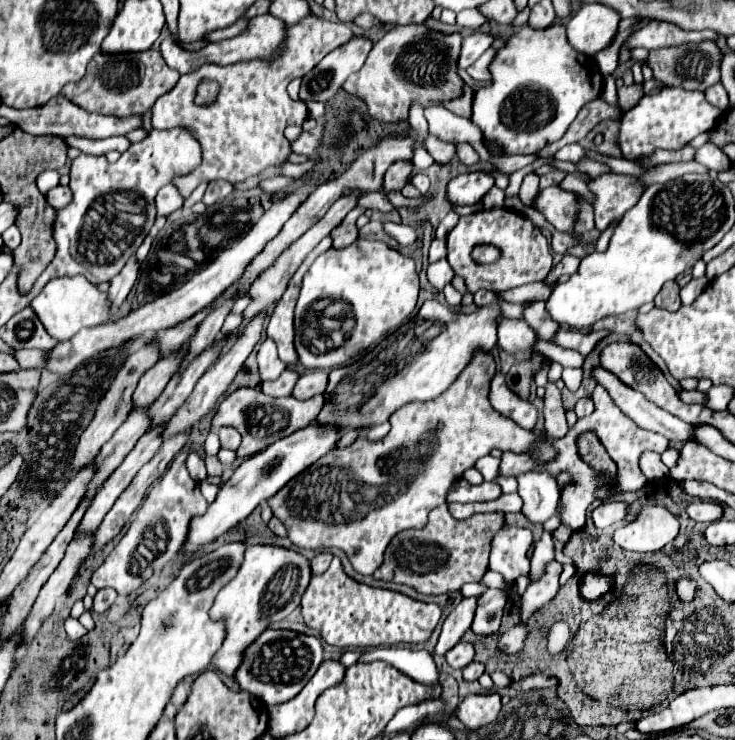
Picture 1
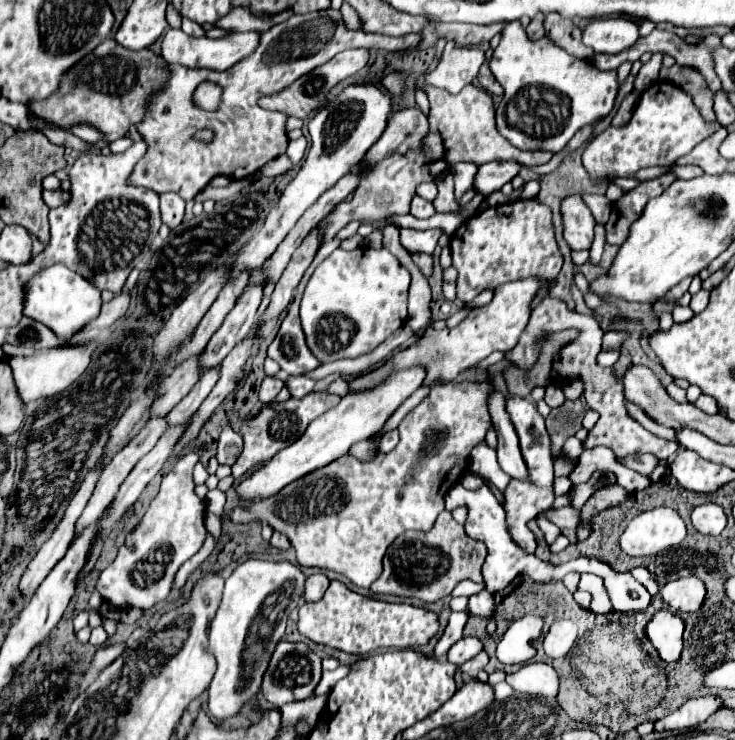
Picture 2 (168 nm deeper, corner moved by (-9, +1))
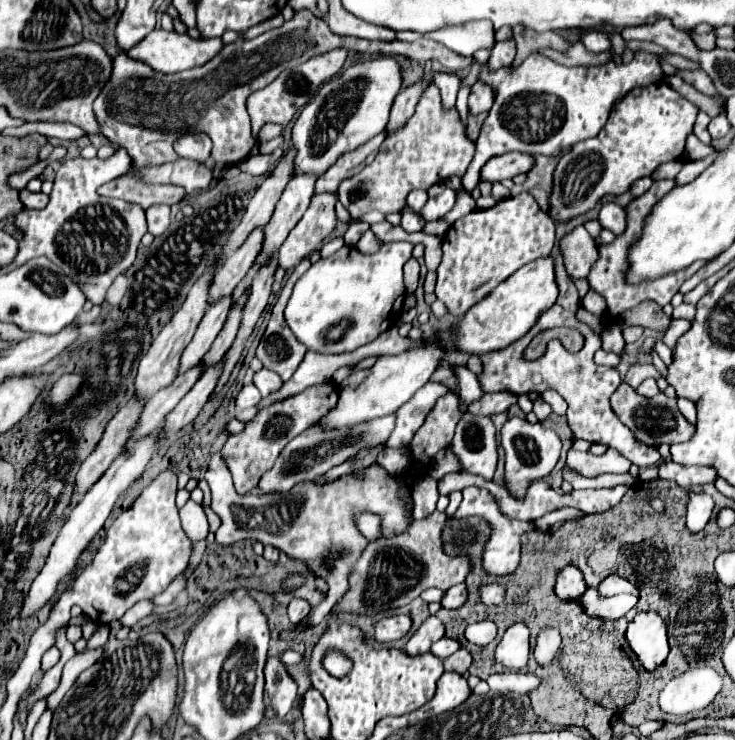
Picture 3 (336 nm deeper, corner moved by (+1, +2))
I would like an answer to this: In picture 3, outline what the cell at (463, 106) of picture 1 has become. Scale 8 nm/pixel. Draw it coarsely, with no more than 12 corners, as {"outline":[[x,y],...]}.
{"outline":[[430,85],[376,159],[340,183],[352,219],[462,177],[476,145]]}

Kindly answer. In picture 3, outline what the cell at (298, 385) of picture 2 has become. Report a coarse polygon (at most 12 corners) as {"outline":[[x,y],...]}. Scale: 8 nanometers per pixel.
{"outline":[[268,369],[254,373],[252,383],[262,397],[276,393],[282,379]]}

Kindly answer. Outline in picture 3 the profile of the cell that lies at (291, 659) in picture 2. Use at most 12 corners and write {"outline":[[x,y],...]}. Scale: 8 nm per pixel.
{"outline":[[280,657],[268,659],[266,693],[282,719],[294,707],[298,687]]}

